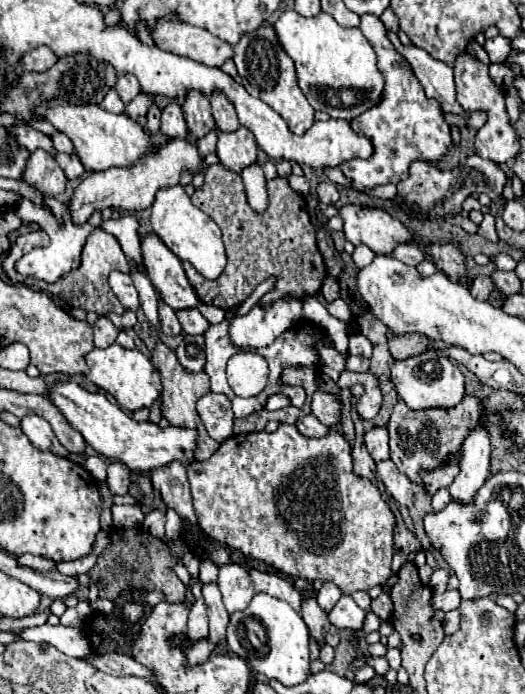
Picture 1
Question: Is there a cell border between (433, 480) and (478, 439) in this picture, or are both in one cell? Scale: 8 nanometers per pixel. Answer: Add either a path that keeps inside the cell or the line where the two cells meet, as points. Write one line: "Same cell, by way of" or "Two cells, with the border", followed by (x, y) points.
Two cells, with the border (448, 488), (460, 472), (461, 454)

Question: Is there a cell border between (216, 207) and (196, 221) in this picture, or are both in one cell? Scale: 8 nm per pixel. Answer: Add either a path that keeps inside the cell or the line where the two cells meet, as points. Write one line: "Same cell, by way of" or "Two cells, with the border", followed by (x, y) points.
Two cells, with the border (225, 268), (227, 265), (227, 255), (221, 229), (209, 215), (200, 211), (192, 203), (190, 197)

